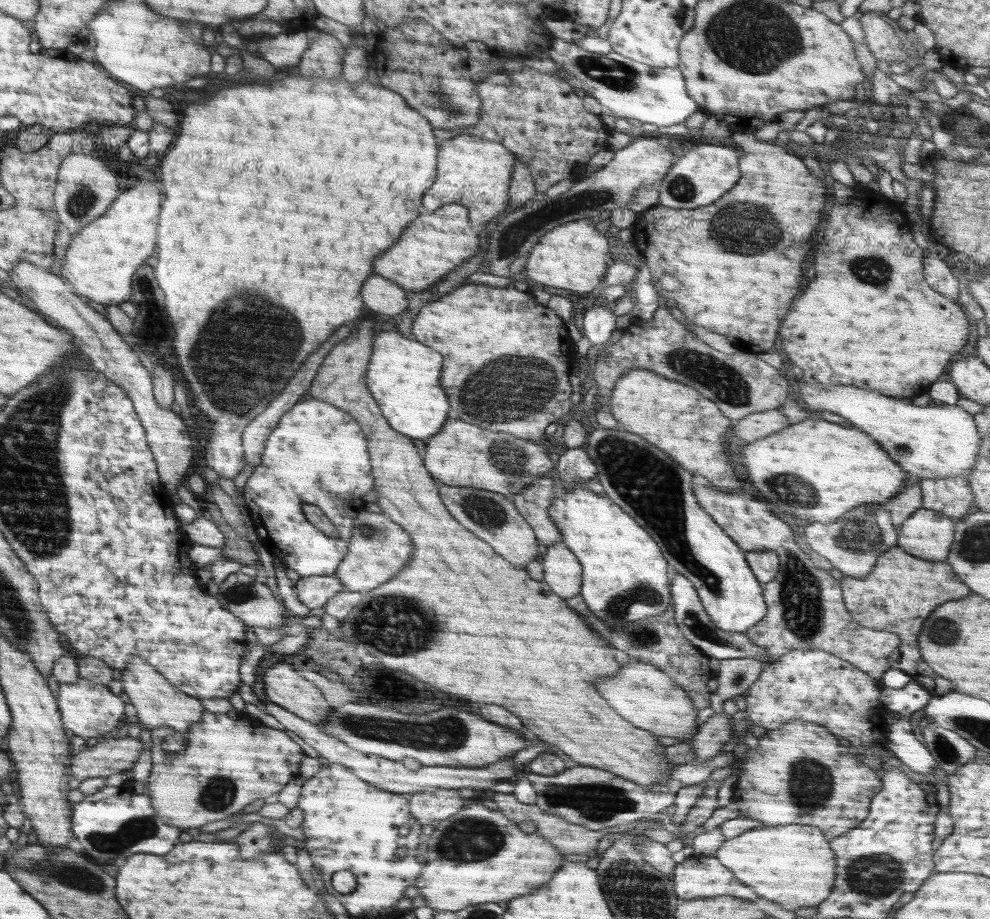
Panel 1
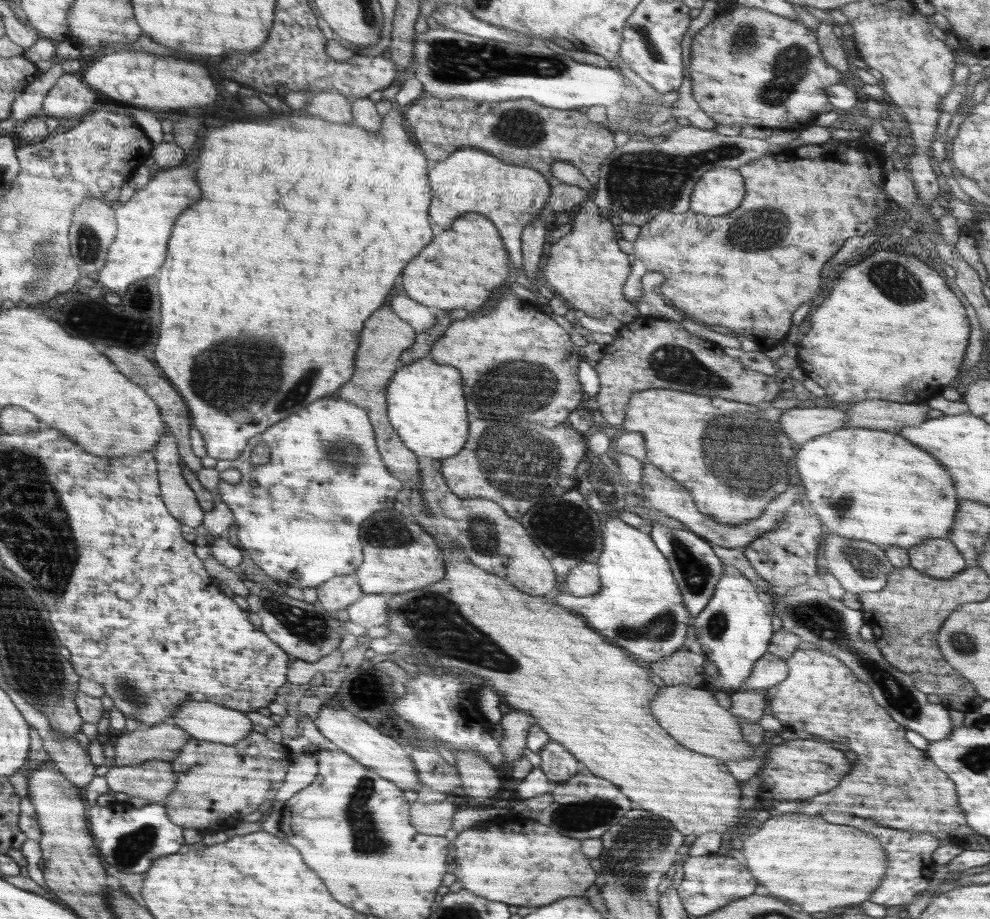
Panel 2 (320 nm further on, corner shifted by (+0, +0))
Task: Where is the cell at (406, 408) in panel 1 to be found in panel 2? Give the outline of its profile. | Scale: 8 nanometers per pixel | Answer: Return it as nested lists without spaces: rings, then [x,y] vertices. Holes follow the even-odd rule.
[[[426,356],[414,360],[406,367],[397,368],[395,376],[387,388],[388,416],[392,426],[396,428],[403,443],[418,456],[435,459],[449,458],[462,450],[468,438],[468,412],[466,400],[462,394],[462,380],[460,372],[452,366],[437,364],[432,358]]]

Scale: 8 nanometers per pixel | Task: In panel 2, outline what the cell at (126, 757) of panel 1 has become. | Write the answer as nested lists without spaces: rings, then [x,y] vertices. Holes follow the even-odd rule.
[[[168,722],[124,731],[114,746],[114,766],[140,764],[152,759],[170,762],[179,755],[190,738],[188,731]]]

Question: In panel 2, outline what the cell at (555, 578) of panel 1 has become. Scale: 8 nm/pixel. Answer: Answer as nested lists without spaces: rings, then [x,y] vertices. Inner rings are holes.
[[[582,562],[573,566],[565,578],[568,586],[567,595],[588,597],[600,590],[598,565],[593,562]]]

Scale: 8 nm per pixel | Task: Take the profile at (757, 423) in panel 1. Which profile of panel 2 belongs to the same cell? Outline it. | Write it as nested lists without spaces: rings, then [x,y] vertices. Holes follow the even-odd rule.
[[[804,404],[784,410],[780,417],[784,432],[798,444],[806,444],[809,440],[846,427],[848,413],[836,408],[820,408]]]

